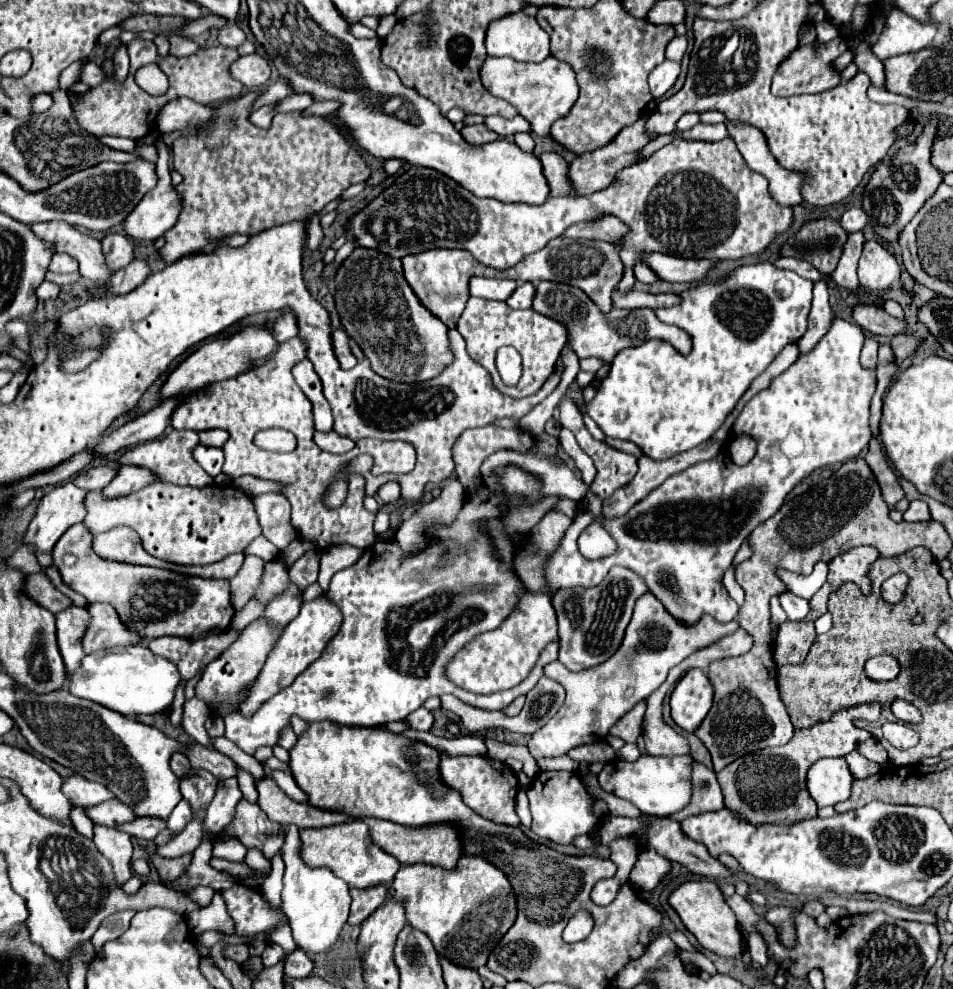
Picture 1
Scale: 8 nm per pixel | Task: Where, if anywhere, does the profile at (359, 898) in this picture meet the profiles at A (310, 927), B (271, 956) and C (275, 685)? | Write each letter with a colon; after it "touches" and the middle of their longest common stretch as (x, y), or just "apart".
A: touches (350, 904)
B: apart
C: apart

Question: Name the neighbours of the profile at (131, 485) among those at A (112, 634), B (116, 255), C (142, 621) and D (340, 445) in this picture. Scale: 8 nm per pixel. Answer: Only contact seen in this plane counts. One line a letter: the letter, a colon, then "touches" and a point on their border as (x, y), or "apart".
A: apart
B: apart
C: apart
D: apart

